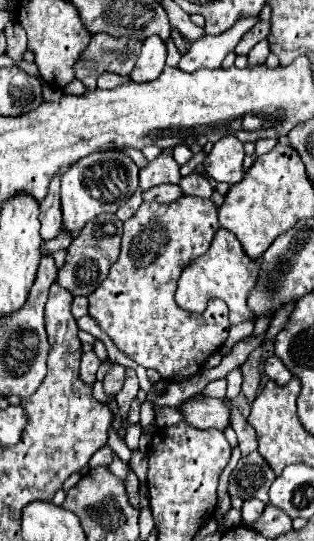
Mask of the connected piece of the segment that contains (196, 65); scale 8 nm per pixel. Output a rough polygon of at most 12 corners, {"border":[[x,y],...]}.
{"border":[[243,18],[225,34],[199,38],[183,54],[185,72],[219,68],[259,18]]}

